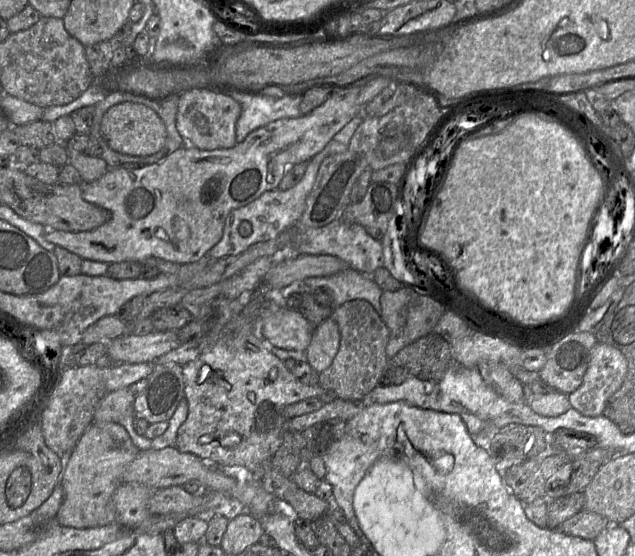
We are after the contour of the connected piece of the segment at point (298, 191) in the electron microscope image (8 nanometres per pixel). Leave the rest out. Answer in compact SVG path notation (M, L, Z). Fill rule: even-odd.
M332 139L319 153L310 159L307 170L302 179L288 190L279 188L264 192L253 202L232 210L224 224L221 240L213 246L207 255L220 259L245 252L252 245L272 240L284 230L296 223L305 210L306 198L312 190L317 172L323 160L330 155L348 150L348 145Z

